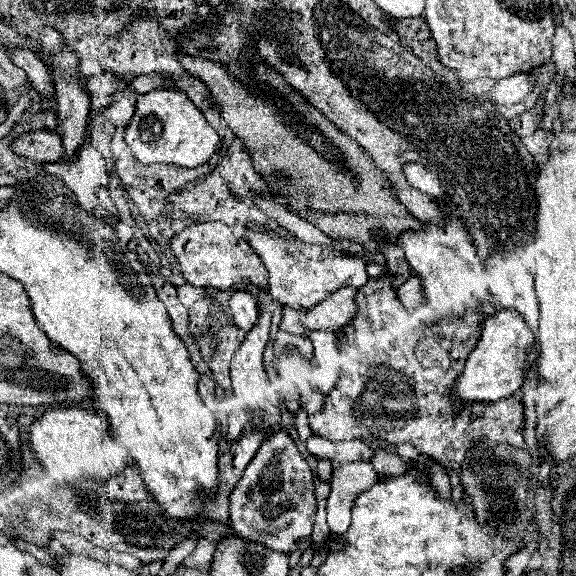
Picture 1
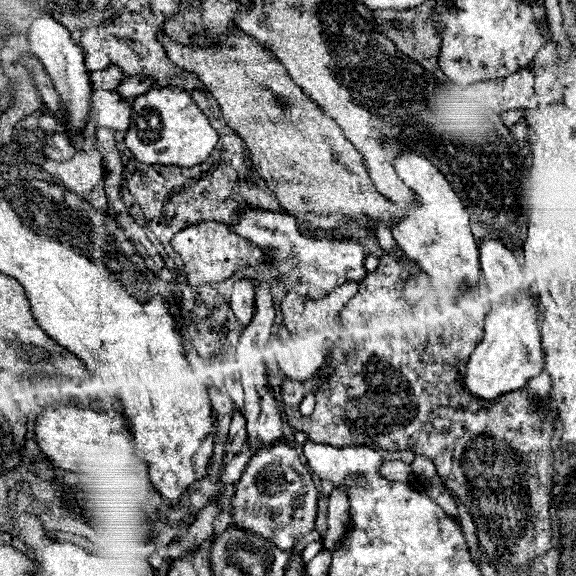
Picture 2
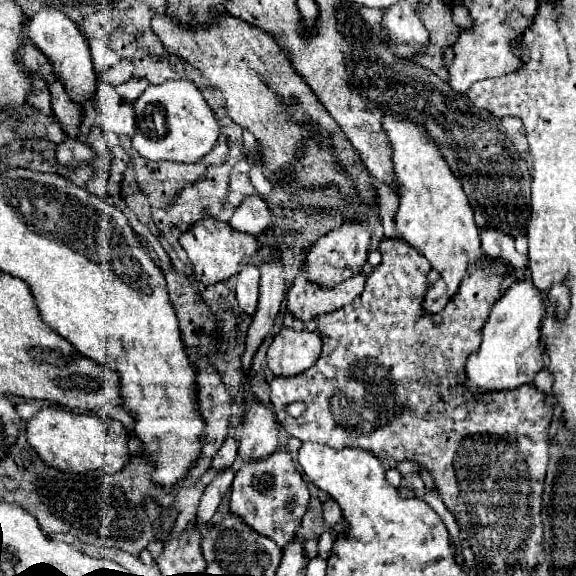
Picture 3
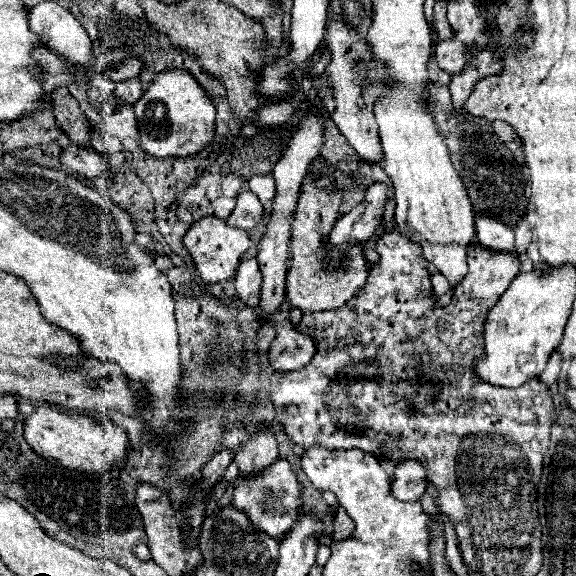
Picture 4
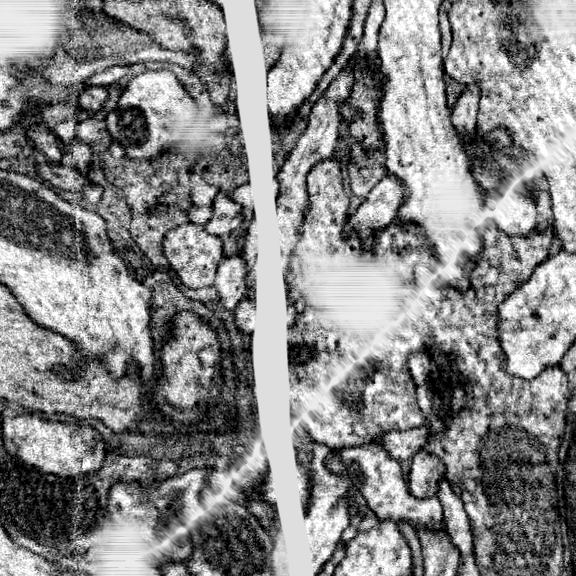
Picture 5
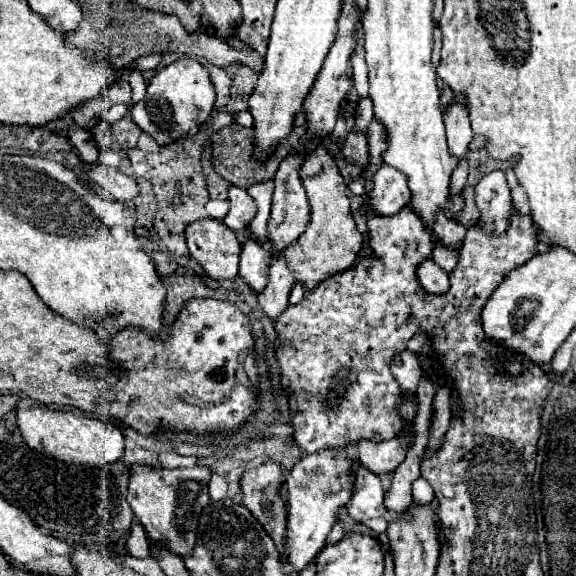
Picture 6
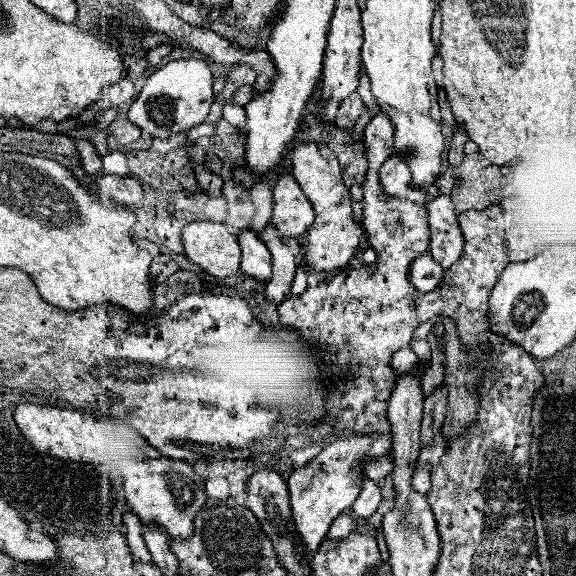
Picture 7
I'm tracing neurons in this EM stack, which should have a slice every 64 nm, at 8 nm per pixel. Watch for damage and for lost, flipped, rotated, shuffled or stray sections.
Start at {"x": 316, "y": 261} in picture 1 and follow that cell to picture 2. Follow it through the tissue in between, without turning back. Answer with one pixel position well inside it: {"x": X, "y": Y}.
{"x": 315, "y": 268}

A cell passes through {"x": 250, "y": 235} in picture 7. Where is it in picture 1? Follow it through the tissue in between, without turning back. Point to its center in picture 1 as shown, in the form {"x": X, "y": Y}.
{"x": 245, "y": 311}

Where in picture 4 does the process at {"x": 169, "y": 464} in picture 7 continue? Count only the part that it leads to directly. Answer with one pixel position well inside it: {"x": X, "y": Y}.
{"x": 173, "y": 533}

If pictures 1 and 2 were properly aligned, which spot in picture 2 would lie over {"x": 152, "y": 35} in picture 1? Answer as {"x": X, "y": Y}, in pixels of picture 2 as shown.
{"x": 152, "y": 34}

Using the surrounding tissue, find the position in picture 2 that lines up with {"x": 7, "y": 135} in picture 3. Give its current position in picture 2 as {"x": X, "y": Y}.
{"x": 2, "y": 137}

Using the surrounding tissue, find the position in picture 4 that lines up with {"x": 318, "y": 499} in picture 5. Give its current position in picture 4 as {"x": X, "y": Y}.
{"x": 301, "y": 505}

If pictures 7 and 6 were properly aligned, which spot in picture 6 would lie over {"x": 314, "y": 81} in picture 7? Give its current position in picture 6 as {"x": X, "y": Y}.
{"x": 314, "y": 81}

